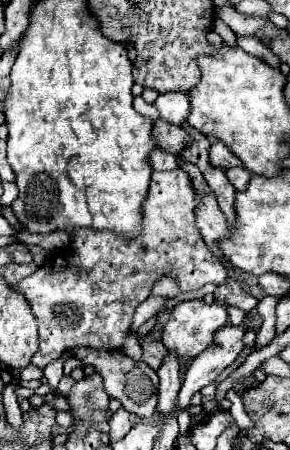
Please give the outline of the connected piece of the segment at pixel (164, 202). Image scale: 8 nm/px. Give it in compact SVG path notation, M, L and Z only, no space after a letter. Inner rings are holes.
M177 167L173 171L159 173L155 171L151 177L149 197L143 203L143 233L125 243L121 237L109 231L93 231L93 229L79 229L70 241L70 250L73 255L67 261L45 261L33 275L25 277L17 289L29 299L33 307L33 315L39 323L39 351L33 355L33 365L45 367L47 363L59 359L63 351L69 345L89 345L95 349L107 349L107 351L121 351L129 331L131 331L131 319L135 313L135 307L143 303L149 297L149 291L153 283L163 277L171 275L177 279L181 291L199 289L207 283L221 285L227 281L225 265L219 257L215 257L203 239L199 237L199 231L195 227L193 207L195 207L195 193L191 187L189 175Z

